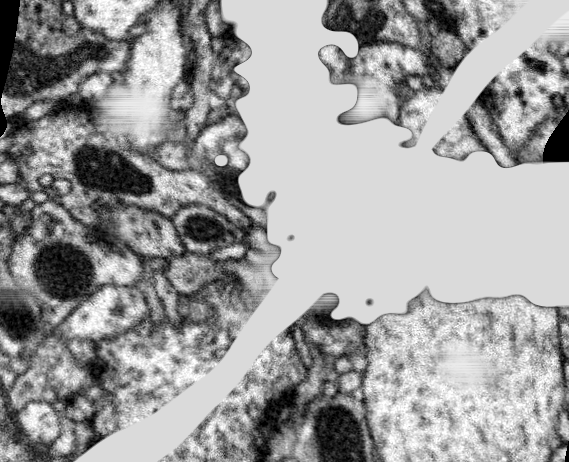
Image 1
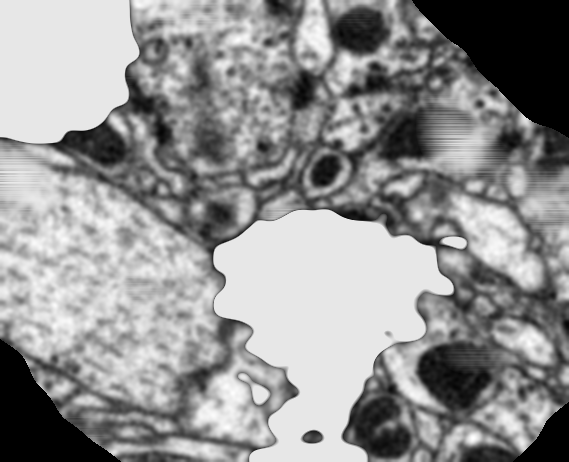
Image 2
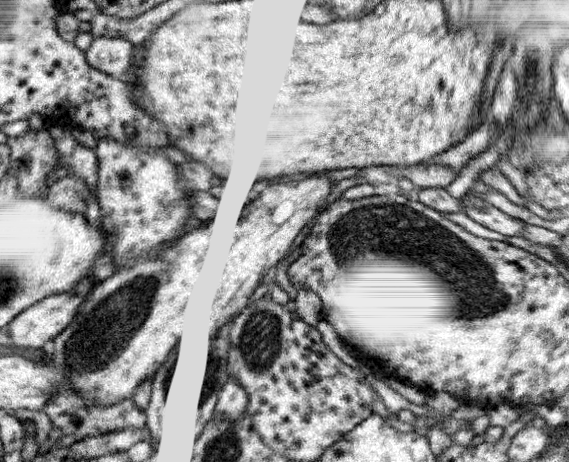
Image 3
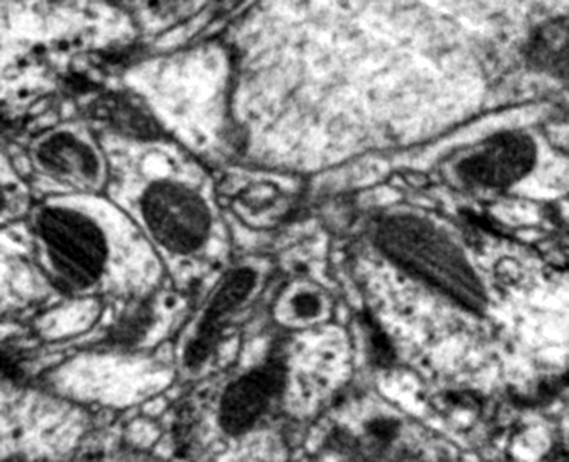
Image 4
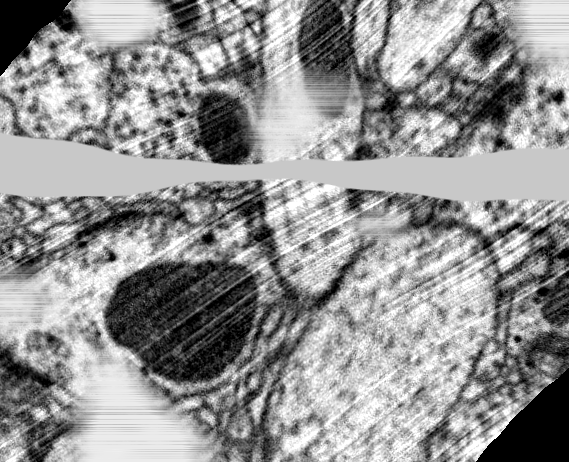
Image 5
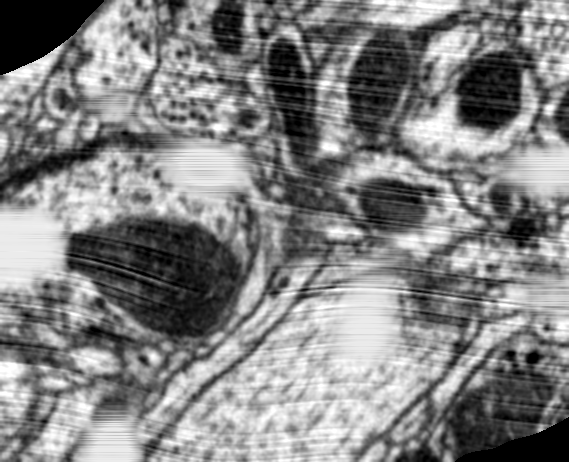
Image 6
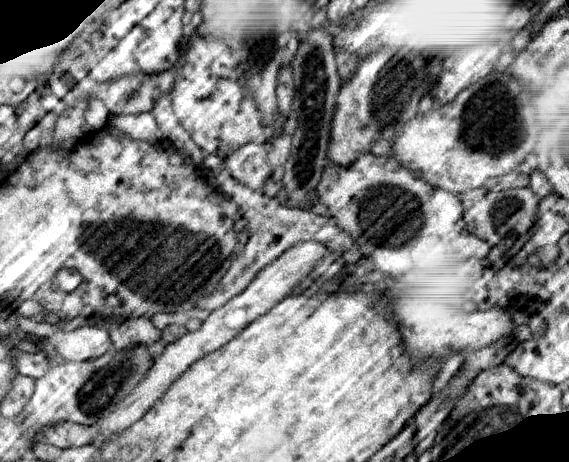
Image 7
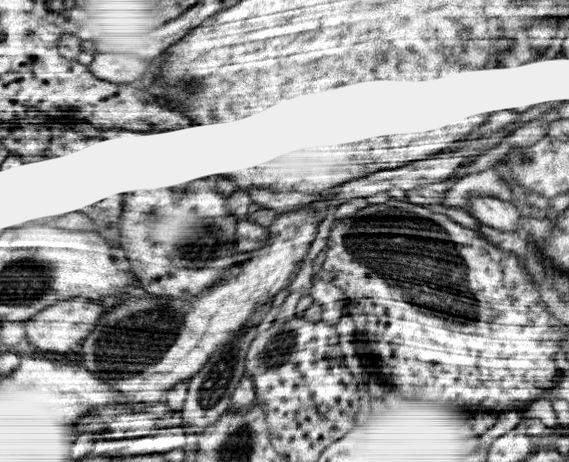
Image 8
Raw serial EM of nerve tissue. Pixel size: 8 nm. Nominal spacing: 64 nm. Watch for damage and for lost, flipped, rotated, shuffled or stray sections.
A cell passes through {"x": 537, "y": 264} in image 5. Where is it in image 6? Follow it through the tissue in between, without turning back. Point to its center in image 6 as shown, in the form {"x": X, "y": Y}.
{"x": 492, "y": 332}

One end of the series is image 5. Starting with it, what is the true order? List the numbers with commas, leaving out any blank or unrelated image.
5, 3, 8, 6, 7, 4, 2, 1

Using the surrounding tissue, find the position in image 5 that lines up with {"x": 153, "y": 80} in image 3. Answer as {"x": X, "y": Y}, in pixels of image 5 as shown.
{"x": 464, "y": 262}

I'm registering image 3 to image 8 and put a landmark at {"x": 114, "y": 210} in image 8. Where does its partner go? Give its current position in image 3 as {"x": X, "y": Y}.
{"x": 95, "y": 174}

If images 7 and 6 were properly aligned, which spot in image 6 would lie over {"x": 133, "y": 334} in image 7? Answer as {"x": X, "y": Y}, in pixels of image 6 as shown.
{"x": 139, "y": 357}

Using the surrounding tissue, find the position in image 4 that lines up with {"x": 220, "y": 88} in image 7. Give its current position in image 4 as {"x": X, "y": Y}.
{"x": 295, "y": 384}

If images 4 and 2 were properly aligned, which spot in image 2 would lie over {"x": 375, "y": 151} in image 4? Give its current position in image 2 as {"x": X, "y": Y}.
{"x": 156, "y": 217}

